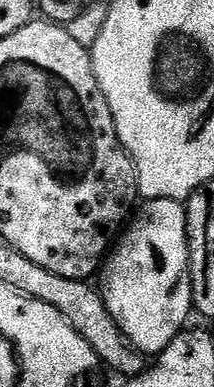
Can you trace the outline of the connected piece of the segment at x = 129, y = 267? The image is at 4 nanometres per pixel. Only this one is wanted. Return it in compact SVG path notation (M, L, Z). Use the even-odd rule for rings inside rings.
M167 198L143 201L124 233L117 239L112 253L103 261L100 267L101 278L101 296L106 301L108 312L112 312L116 324L122 329L126 341L143 355L161 354L189 323L186 321L192 315L194 305L194 289L190 286L190 237L186 227L185 205Z

